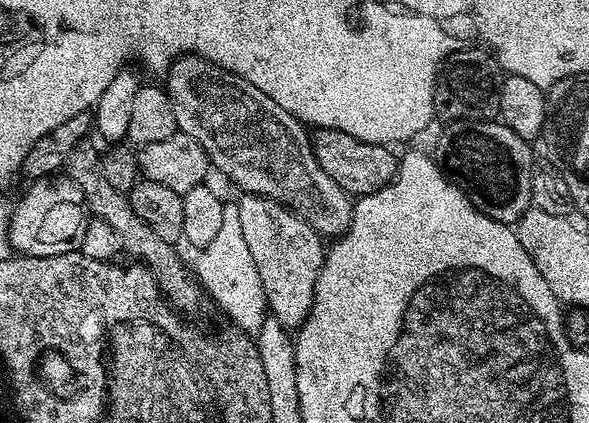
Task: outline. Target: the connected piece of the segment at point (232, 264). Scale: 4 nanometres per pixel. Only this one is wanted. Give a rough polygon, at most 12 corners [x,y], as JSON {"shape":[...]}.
{"shape":[[235,204],[196,256],[194,276],[239,332],[266,316]]}

